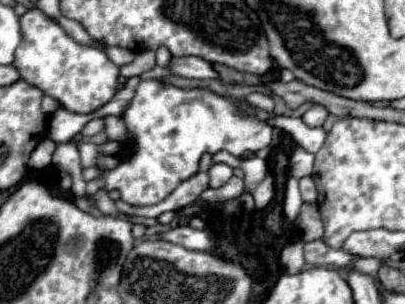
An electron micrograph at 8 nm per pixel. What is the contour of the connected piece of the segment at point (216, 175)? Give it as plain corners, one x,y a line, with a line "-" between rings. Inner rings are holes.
215,164
209,170
209,186
211,188
221,188
229,178
233,176
233,168
227,164

